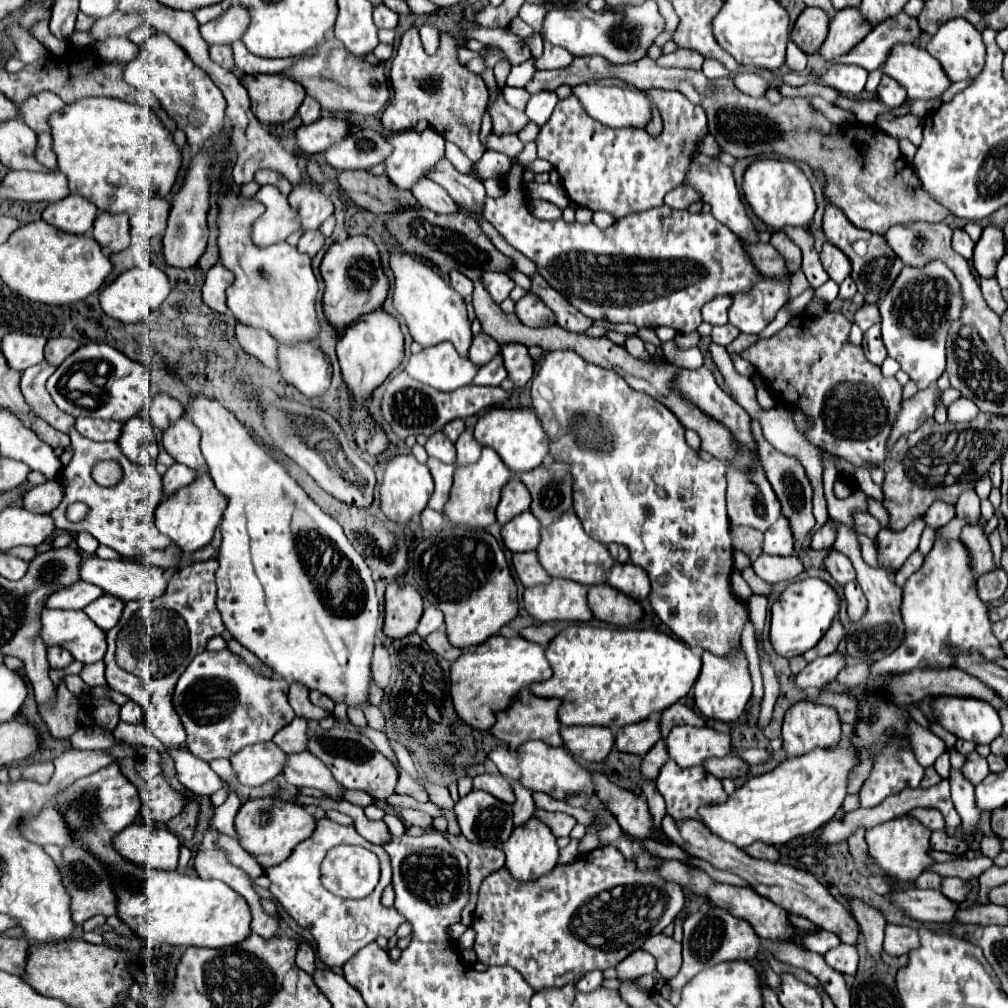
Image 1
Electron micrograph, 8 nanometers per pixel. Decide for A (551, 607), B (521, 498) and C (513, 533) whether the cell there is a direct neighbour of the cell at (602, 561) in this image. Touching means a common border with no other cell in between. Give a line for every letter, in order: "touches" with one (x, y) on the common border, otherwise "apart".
A: touches (571, 580)
B: apart
C: touches (540, 537)

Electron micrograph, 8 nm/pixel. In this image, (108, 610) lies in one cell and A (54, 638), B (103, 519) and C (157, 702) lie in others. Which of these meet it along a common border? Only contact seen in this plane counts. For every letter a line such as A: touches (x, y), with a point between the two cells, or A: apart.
A: touches (92, 621)
B: apart
C: touches (116, 623)

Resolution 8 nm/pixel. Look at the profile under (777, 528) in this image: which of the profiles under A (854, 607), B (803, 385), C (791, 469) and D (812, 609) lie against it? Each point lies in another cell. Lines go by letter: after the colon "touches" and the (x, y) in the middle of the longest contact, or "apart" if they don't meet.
A: apart
B: apart
C: touches (790, 531)
D: apart

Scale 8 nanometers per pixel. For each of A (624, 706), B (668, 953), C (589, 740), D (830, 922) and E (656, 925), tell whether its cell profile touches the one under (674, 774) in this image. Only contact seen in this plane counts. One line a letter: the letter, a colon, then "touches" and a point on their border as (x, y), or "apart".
A: apart
B: apart
C: apart
D: touches (683, 818)
E: apart

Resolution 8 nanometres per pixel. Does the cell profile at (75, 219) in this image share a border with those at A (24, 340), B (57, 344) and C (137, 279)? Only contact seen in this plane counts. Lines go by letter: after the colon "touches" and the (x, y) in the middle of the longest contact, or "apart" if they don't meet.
A: apart
B: apart
C: apart

